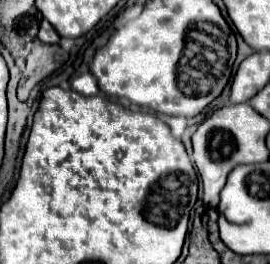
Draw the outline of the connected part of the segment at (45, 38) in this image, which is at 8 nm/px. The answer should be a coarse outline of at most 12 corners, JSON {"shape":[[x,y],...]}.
{"shape":[[41,21],[37,35],[43,43],[59,43],[59,33]]}

